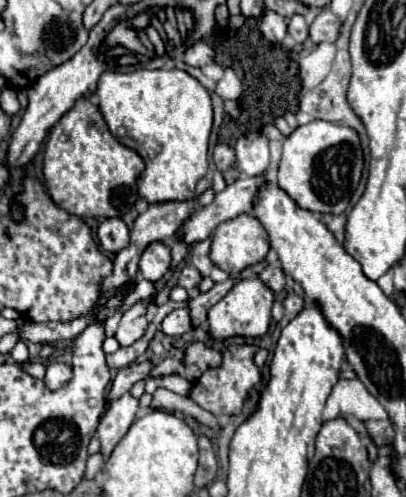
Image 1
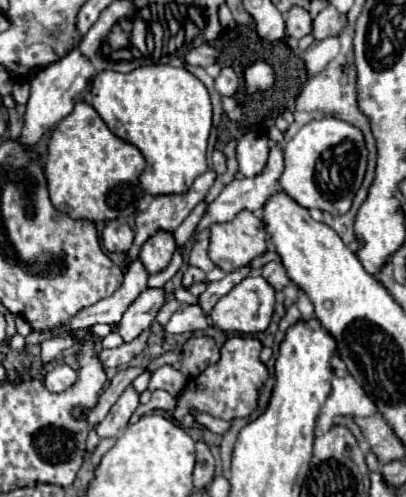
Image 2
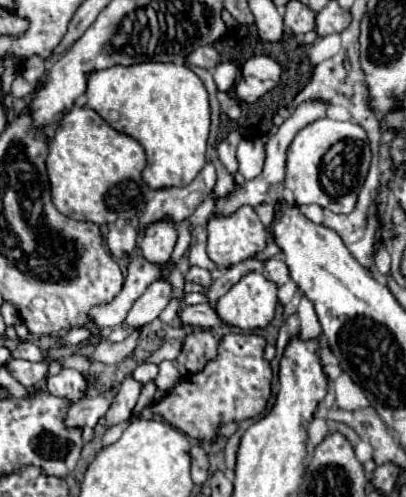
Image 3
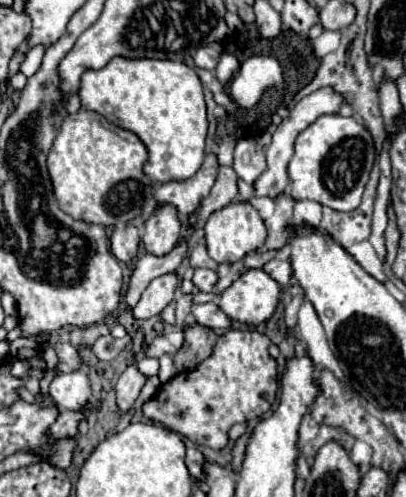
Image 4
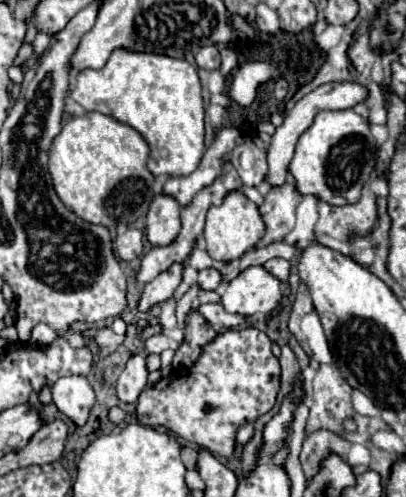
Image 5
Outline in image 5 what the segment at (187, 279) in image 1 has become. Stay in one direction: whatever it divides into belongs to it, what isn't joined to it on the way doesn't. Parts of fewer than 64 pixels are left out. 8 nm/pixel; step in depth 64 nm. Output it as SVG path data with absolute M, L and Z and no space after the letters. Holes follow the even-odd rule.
M202 270L198 274L198 284L204 288L204 290L216 290L220 284L222 284L222 274L218 270Z

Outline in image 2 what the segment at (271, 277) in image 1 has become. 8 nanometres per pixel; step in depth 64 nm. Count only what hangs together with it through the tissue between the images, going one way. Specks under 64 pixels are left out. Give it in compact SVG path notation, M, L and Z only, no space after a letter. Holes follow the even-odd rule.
M268 262L264 268L262 268L262 276L276 288L276 290L282 290L290 284L290 278L286 276L286 270L280 262Z

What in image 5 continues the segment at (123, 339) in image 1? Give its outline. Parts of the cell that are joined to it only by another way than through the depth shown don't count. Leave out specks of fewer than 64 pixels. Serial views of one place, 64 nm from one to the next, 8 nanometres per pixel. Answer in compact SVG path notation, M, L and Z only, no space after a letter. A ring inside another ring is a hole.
M172 264L168 270L160 272L154 280L144 286L144 294L140 300L140 310L148 312L154 304L170 298L174 290L182 282L182 264Z

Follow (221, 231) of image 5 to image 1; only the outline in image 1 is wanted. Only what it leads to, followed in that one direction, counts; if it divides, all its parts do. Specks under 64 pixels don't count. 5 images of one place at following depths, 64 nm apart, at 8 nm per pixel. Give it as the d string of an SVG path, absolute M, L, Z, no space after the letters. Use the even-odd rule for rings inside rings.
M240 214L234 220L228 220L228 222L220 224L214 230L214 234L212 234L212 246L210 246L210 260L218 268L228 272L230 276L236 276L244 268L264 260L268 250L270 250L270 244L268 244L268 234L266 234L264 226L252 214Z

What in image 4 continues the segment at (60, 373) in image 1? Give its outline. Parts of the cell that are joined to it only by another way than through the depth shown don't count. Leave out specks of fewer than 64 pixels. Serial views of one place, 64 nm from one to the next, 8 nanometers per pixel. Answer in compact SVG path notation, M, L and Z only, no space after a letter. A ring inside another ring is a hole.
M86 372L60 374L50 384L50 398L58 404L60 410L82 412L92 396L90 380Z

